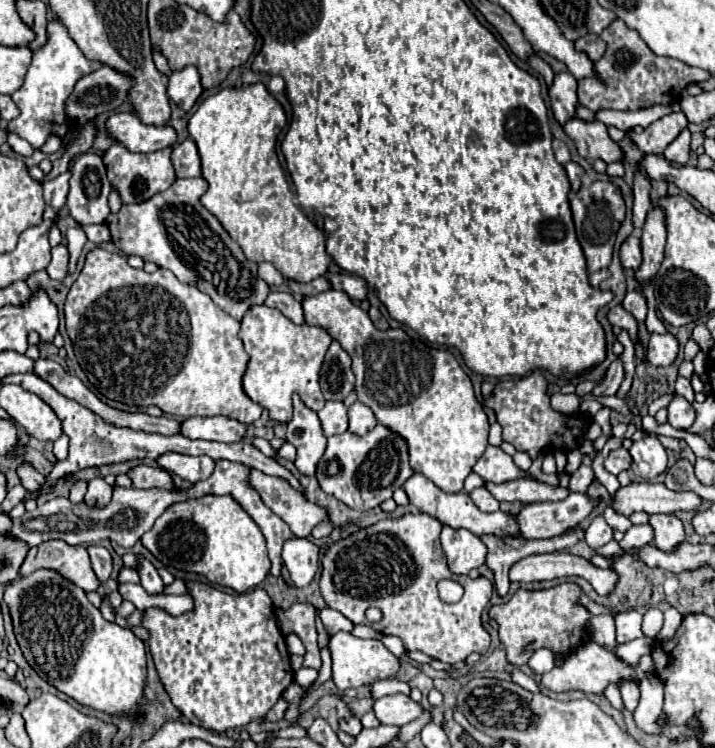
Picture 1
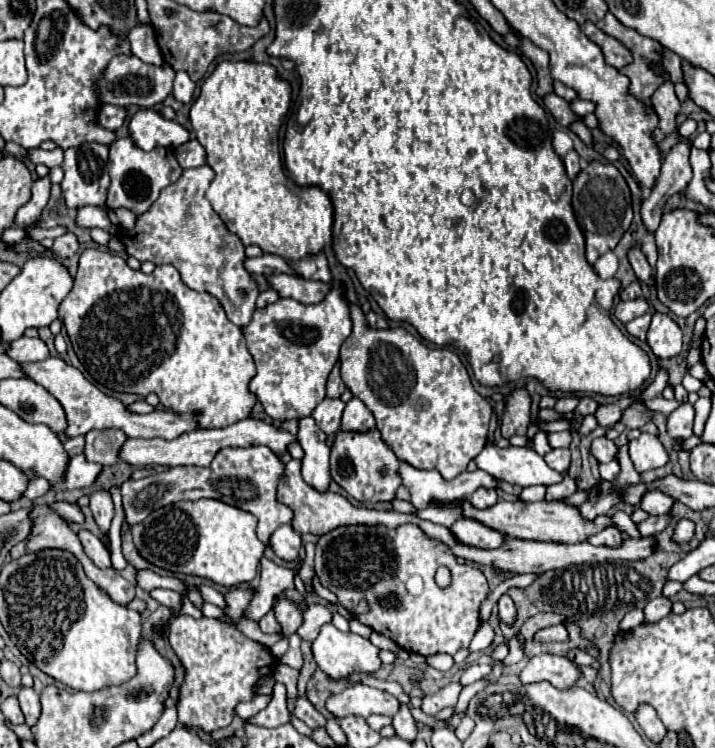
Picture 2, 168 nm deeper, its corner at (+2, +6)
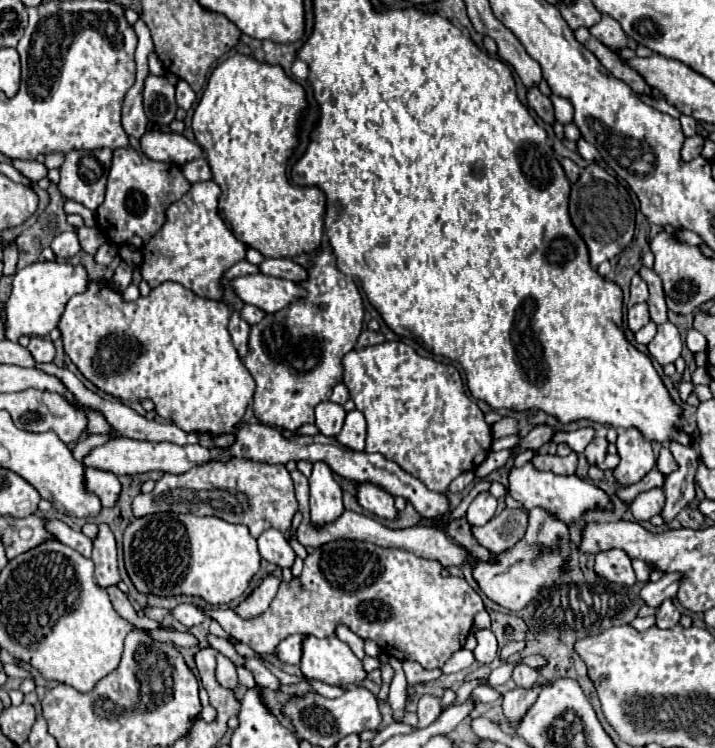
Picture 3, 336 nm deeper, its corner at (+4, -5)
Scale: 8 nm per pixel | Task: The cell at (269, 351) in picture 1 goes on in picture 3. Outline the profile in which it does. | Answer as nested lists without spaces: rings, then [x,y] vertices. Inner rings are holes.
[[[323,248],[317,252],[313,266],[307,268],[307,280],[299,282],[301,288],[305,288],[307,296],[299,298],[297,302],[289,304],[287,308],[265,314],[265,318],[251,326],[249,334],[249,352],[243,360],[245,368],[253,376],[257,388],[253,394],[253,412],[257,420],[265,426],[273,428],[285,428],[285,430],[297,430],[303,424],[315,422],[315,406],[319,402],[329,400],[331,390],[335,384],[343,380],[343,366],[341,360],[347,352],[351,352],[357,344],[357,338],[363,330],[363,316],[365,308],[361,302],[361,294],[357,284],[345,276],[335,266],[335,254],[331,248]]]

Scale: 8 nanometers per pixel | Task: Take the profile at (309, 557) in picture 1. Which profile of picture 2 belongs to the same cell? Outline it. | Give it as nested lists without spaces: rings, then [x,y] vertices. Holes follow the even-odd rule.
[[[281,525],[273,535],[271,535],[271,547],[277,557],[283,561],[297,561],[299,559],[299,549],[303,541],[301,535],[293,531],[291,525]]]

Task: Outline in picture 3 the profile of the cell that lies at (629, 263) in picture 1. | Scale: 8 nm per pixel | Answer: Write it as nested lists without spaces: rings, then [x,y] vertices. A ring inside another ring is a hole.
[[[641,268],[641,278],[647,282],[649,286],[649,312],[651,312],[651,320],[655,324],[663,324],[667,322],[667,304],[665,304],[665,294],[663,294],[663,286],[659,276],[651,270],[651,268]]]

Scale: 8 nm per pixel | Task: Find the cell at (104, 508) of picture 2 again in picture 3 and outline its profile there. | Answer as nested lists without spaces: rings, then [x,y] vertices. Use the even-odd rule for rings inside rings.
[[[107,524],[99,526],[99,536],[93,542],[93,556],[95,562],[95,578],[101,588],[117,586],[119,584],[119,572],[117,572],[117,548],[115,538]]]

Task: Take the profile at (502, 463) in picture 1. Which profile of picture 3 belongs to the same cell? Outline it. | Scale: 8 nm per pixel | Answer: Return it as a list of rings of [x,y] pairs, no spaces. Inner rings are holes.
[[[527,462],[523,468],[513,468],[509,474],[509,482],[511,482],[511,496],[523,504],[523,508],[529,512],[533,508],[543,508],[549,514],[555,514],[557,520],[565,522],[565,524],[573,524],[577,520],[581,520],[581,516],[587,510],[599,508],[599,510],[613,510],[613,502],[611,498],[593,482],[581,480],[579,476],[571,474],[571,476],[559,476],[553,472],[539,472],[533,468],[531,462]]]

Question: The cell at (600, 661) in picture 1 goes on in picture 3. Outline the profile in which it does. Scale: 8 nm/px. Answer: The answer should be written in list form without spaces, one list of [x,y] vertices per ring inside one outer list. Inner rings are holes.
[[[543,678],[531,688],[531,690],[525,690],[525,688],[515,688],[515,690],[509,690],[505,696],[503,696],[503,716],[507,720],[507,724],[511,728],[517,728],[521,718],[525,716],[525,712],[531,708],[531,704],[537,700],[539,696],[539,690],[541,686],[547,684]]]

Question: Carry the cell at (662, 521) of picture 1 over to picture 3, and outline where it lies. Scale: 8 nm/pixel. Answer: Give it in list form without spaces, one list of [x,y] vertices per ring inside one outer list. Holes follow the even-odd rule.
[[[651,488],[647,492],[641,492],[633,502],[631,502],[631,512],[635,520],[649,520],[651,516],[659,514],[665,506],[665,494],[663,488]]]

